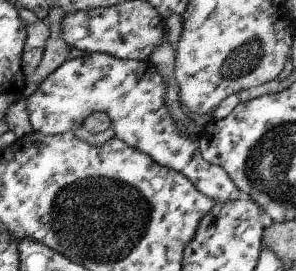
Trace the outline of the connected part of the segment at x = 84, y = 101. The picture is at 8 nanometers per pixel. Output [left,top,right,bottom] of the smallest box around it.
[26,53,244,203]

